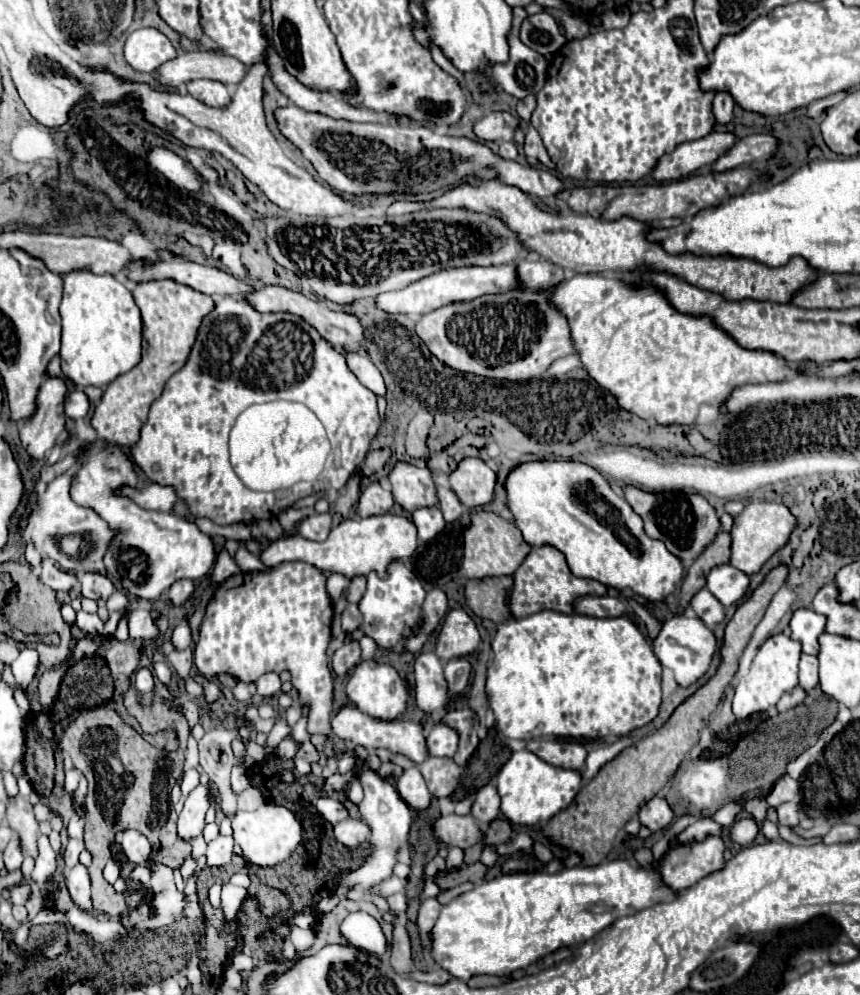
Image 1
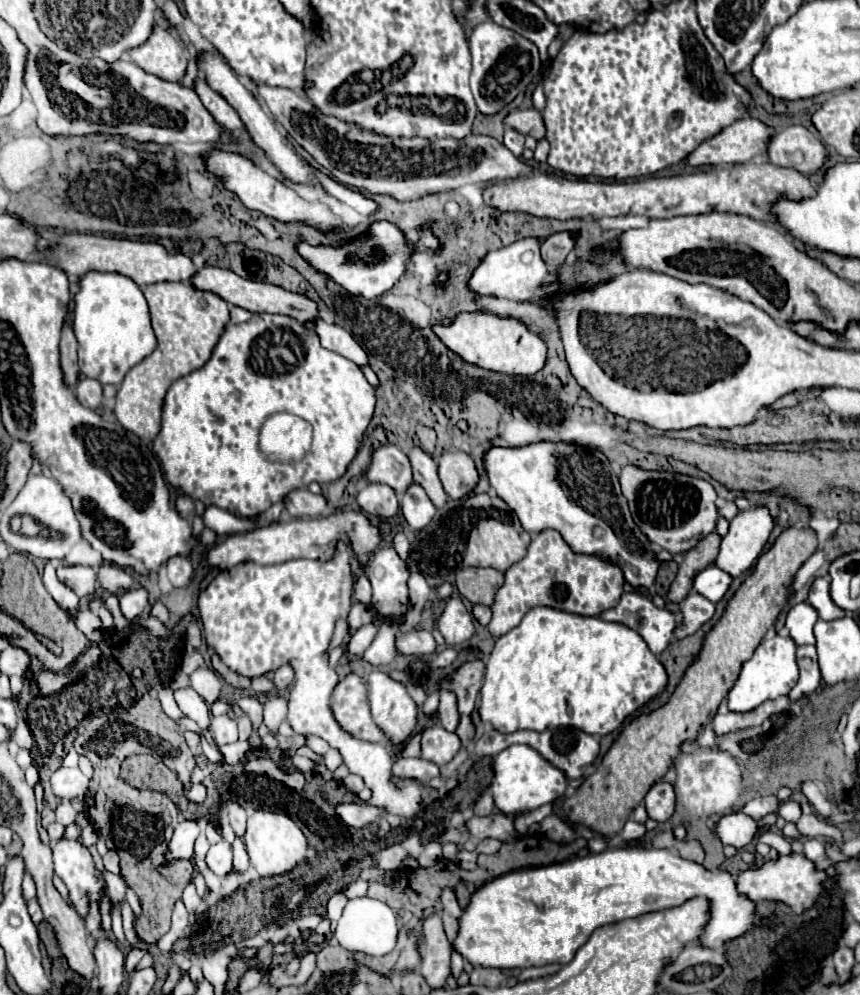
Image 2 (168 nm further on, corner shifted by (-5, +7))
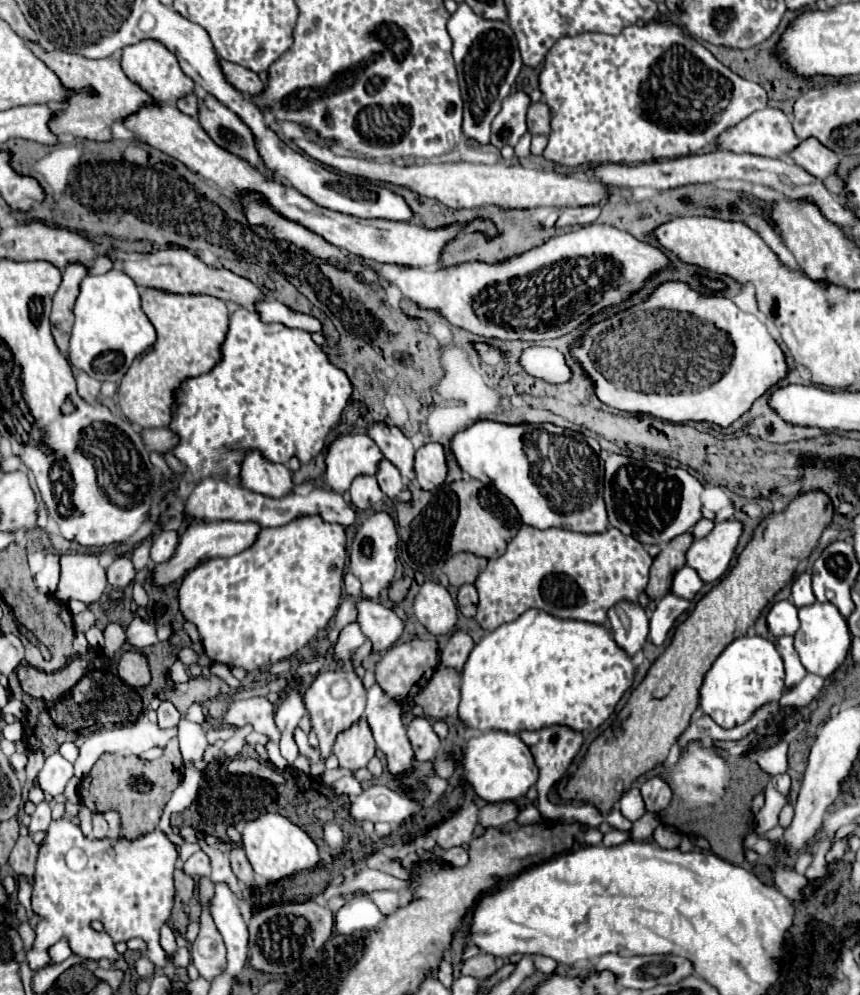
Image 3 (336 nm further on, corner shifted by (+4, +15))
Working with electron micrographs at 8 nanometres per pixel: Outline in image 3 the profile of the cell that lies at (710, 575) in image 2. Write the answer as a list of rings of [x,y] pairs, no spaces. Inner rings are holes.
[[[685,566],[679,572],[675,572],[671,594],[685,598],[685,600],[693,600],[693,596],[701,590],[701,586],[703,586],[703,580],[697,576],[697,572]]]

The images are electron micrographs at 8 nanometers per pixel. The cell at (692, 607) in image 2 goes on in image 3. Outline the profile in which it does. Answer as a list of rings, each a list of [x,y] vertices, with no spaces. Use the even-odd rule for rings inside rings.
[[[667,594],[665,598],[661,598],[649,618],[649,640],[655,646],[661,646],[667,638],[669,628],[675,624],[677,616],[681,616],[687,608],[689,608],[689,602],[675,594]]]

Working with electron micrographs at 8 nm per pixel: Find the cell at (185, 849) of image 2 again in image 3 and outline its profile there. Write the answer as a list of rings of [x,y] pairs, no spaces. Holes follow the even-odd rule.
[[[61,818],[61,820],[57,820],[57,822],[51,822],[45,840],[43,840],[41,846],[39,846],[39,856],[37,856],[37,866],[35,866],[35,884],[33,884],[33,896],[31,896],[31,910],[39,916],[39,924],[37,924],[37,928],[35,928],[35,930],[37,930],[37,938],[35,938],[33,950],[27,952],[27,964],[29,964],[29,968],[31,968],[33,972],[39,970],[39,968],[45,968],[45,966],[49,964],[49,960],[51,960],[51,958],[47,956],[49,946],[53,946],[55,942],[59,942],[61,938],[65,938],[65,940],[69,942],[73,954],[81,956],[81,938],[83,938],[83,934],[89,930],[89,924],[91,924],[93,920],[99,920],[99,922],[103,924],[103,930],[113,938],[113,942],[127,942],[127,940],[131,940],[131,938],[143,938],[143,940],[147,942],[147,956],[151,958],[151,962],[153,962],[155,966],[163,968],[163,966],[171,964],[171,962],[173,962],[173,956],[169,958],[169,956],[165,954],[165,950],[159,946],[159,928],[161,928],[161,924],[165,924],[165,922],[169,920],[171,908],[173,908],[173,898],[175,898],[173,870],[175,870],[175,862],[177,862],[177,848],[175,848],[175,844],[171,844],[171,842],[167,840],[167,836],[165,836],[161,830],[155,830],[155,832],[149,832],[149,834],[145,834],[145,836],[139,836],[137,840],[127,840],[127,838],[121,838],[121,836],[115,838],[115,840],[111,840],[109,836],[105,836],[105,838],[101,838],[101,840],[89,840],[89,838],[83,836],[79,824],[77,824],[77,822],[71,822],[69,818]]]

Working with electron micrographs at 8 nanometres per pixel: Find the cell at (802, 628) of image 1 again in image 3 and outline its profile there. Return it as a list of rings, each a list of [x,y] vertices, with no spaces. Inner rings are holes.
[[[789,600],[775,602],[767,612],[767,628],[777,638],[785,634],[795,634],[799,628],[797,608]]]

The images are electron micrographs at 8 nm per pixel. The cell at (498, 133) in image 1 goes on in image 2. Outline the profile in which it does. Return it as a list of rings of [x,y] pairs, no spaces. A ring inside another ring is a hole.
[[[512,110],[508,112],[508,116],[504,118],[504,126],[518,130],[520,134],[532,134],[536,140],[544,138],[546,130],[544,130],[544,122],[542,122],[542,114],[536,110]]]

